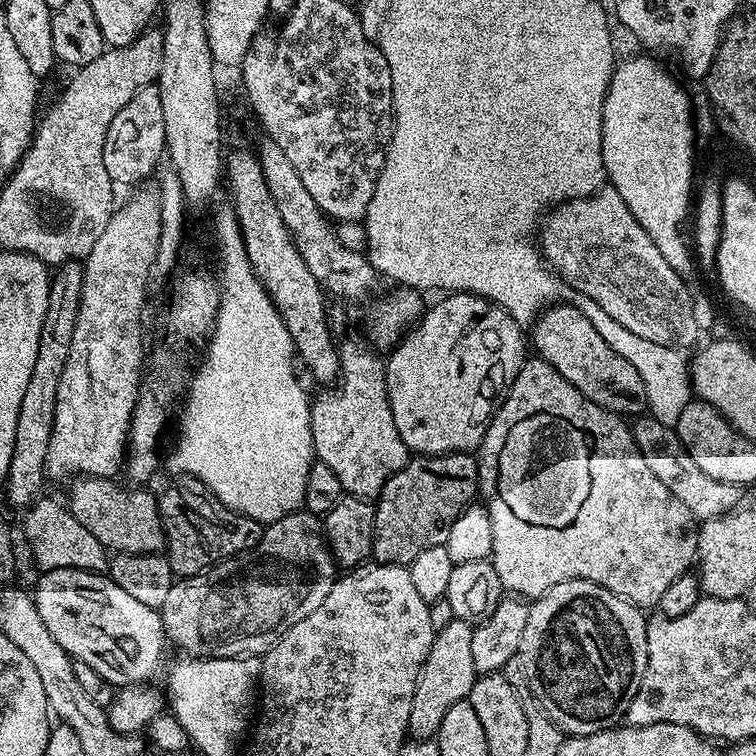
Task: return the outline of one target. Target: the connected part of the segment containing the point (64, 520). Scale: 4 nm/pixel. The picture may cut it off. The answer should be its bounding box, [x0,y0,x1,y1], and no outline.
[23,499,110,573]

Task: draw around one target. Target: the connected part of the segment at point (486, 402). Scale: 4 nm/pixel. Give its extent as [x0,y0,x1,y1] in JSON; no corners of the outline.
[384,292,526,456]

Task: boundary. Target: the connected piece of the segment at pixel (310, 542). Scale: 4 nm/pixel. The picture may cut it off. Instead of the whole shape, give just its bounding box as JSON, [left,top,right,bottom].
[158,510,338,657]

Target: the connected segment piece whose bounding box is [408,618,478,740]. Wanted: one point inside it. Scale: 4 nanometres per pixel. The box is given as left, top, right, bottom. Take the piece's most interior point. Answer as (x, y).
(448, 674)

